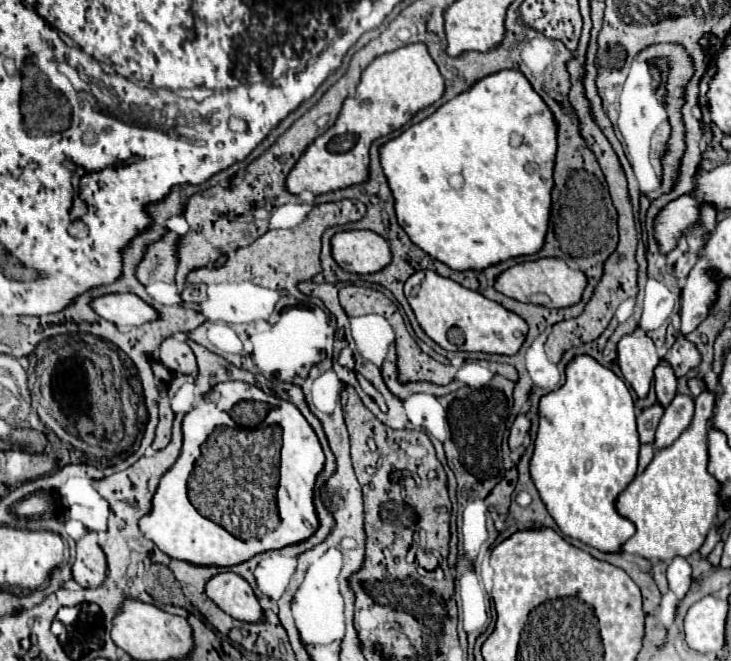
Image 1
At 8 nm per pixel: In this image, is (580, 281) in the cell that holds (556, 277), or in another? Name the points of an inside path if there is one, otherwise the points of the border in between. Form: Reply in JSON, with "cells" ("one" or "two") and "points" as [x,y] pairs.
{"cells":"one","points":[[568,284]]}

